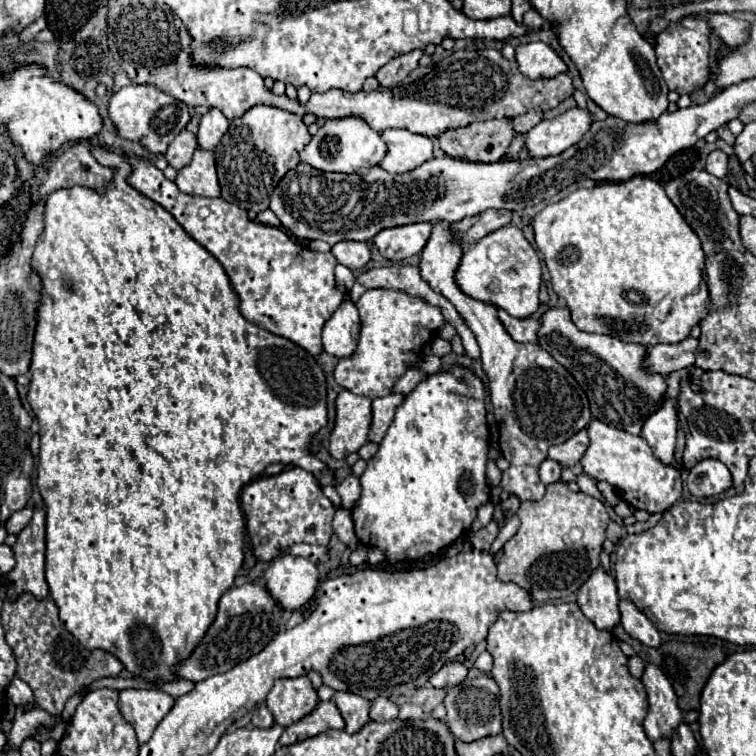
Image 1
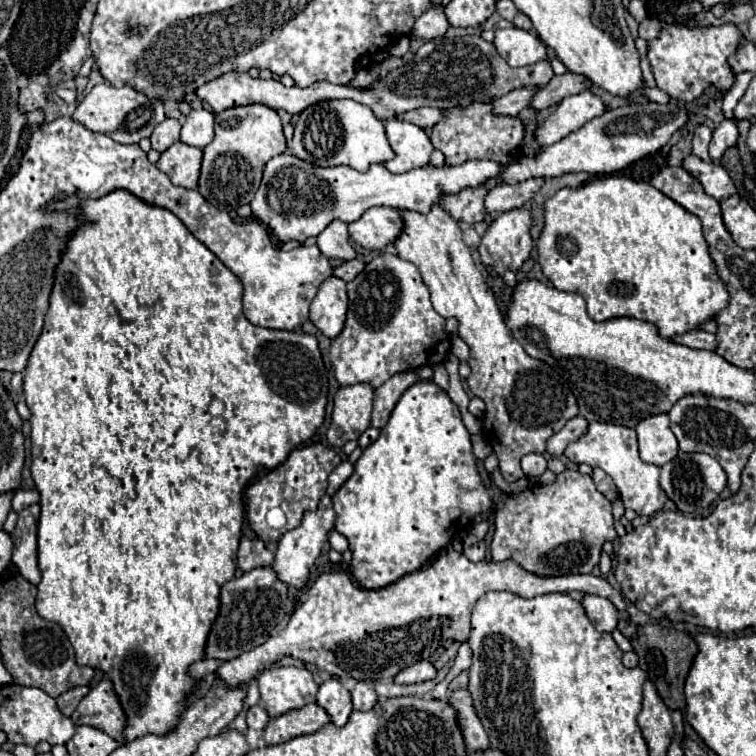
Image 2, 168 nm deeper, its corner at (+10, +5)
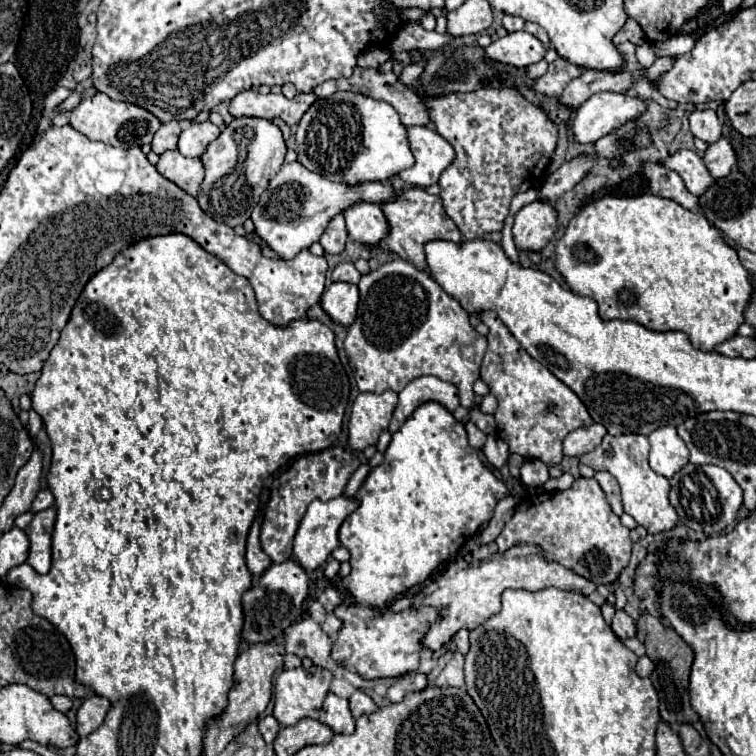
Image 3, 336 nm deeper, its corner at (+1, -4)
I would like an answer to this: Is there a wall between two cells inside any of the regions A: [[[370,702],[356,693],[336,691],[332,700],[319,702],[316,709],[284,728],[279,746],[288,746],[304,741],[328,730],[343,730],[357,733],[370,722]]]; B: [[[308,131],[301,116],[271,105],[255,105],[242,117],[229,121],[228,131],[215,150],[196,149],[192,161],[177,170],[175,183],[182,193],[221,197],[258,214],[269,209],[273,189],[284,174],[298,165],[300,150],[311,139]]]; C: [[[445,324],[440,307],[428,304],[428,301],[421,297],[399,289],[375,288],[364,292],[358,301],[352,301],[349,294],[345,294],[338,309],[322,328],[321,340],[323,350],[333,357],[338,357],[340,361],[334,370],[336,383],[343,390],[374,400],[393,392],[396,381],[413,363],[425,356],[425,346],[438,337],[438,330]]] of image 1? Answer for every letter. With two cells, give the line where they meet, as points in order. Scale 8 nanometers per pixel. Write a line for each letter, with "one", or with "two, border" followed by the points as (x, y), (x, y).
A: two, border (332, 699), (344, 721), (343, 729)
B: two, border (213, 151), (216, 174), (220, 196)
C: two, border (355, 301), (360, 321), (357, 342), (353, 352), (340, 361)

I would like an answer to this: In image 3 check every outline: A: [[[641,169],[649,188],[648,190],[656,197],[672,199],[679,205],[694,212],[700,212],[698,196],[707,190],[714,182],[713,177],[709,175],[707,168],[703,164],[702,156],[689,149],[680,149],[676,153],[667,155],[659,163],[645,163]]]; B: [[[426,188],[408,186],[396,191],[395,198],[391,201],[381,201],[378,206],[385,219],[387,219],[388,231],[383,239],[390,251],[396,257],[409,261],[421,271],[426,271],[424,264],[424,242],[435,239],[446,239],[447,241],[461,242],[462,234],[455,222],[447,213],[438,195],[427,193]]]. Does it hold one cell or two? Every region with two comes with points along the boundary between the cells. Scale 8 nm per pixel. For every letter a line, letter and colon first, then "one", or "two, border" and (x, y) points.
A: two, border (659, 164), (671, 168), (682, 180), (686, 189), (697, 196)
B: one

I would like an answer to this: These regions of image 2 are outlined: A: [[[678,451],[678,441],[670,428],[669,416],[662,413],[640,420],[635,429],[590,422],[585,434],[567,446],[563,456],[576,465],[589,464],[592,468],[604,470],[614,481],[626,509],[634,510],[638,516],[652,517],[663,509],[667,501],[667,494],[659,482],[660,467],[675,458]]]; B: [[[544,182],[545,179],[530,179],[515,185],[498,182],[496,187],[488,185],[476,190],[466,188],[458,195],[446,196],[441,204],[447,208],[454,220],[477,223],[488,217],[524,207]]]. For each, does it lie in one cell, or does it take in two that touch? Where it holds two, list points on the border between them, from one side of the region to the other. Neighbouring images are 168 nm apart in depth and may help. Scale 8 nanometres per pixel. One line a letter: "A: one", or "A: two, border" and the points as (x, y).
A: two, border (635, 429), (639, 457), (643, 461), (659, 467)
B: two, border (491, 186), (482, 198), (482, 206), (488, 216)

